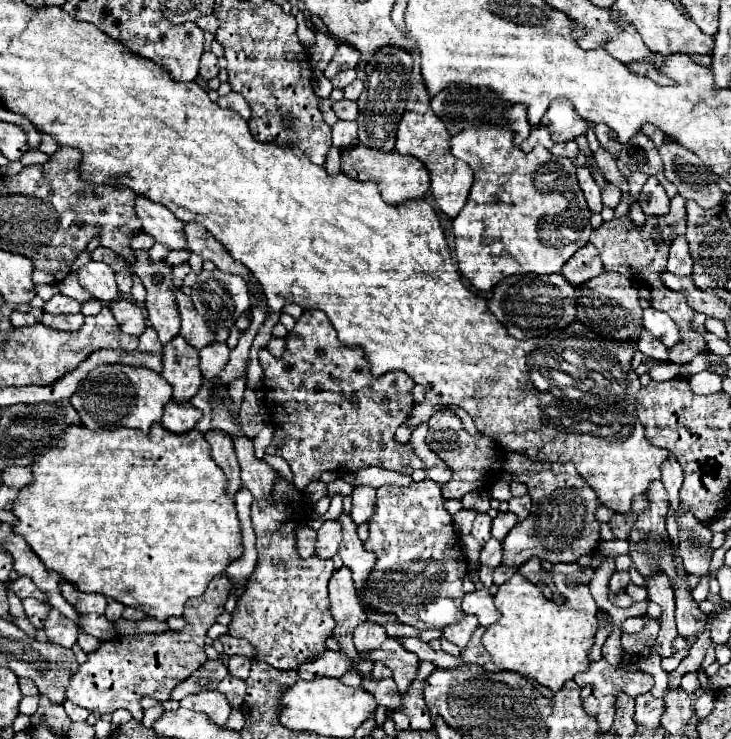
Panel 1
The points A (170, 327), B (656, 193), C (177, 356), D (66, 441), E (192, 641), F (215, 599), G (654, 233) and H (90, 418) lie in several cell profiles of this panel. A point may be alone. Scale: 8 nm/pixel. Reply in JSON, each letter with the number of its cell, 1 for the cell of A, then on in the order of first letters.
{"A":1,"B":2,"C":3,"D":4,"E":5,"F":5,"G":6,"H":7}

